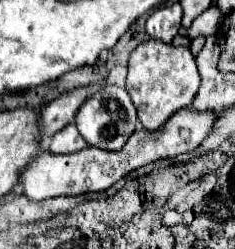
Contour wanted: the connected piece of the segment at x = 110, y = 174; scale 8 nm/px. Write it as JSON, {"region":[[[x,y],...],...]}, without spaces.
{"region":[[[183,108],[175,112],[159,130],[135,130],[123,150],[109,152],[109,150],[99,150],[99,148],[87,148],[75,154],[51,154],[47,150],[41,150],[31,164],[27,164],[25,170],[19,172],[19,182],[23,186],[23,194],[31,200],[47,200],[55,196],[77,196],[85,192],[99,192],[107,190],[113,186],[117,180],[127,176],[129,172],[161,160],[161,158],[173,158],[183,152],[195,150],[203,138],[211,132],[213,122],[217,120],[219,112],[197,112],[193,108]]]}

